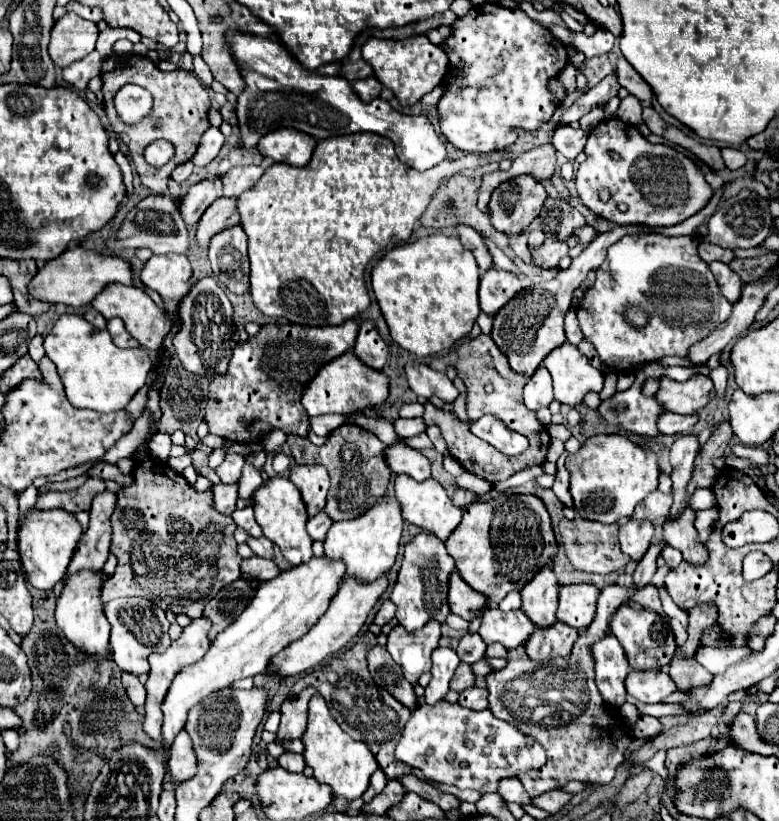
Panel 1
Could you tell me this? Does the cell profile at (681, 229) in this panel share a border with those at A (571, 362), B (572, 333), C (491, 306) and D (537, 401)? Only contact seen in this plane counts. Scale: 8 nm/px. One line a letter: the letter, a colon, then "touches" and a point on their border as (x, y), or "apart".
A: touches (552, 350)
B: touches (564, 322)
C: touches (508, 300)
D: touches (535, 370)

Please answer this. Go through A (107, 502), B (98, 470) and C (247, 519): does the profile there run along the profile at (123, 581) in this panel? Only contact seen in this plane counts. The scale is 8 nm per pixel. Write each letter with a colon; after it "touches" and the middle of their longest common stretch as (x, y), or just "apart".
A: touches (110, 524)
B: touches (131, 481)
C: touches (234, 521)

